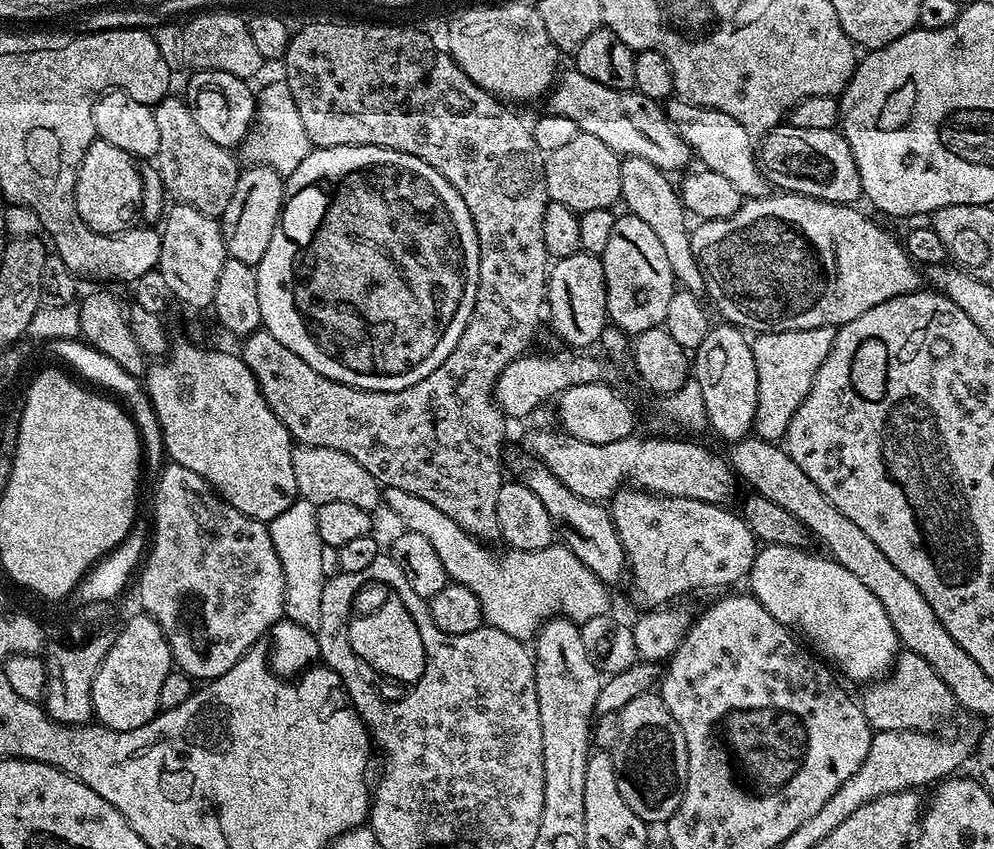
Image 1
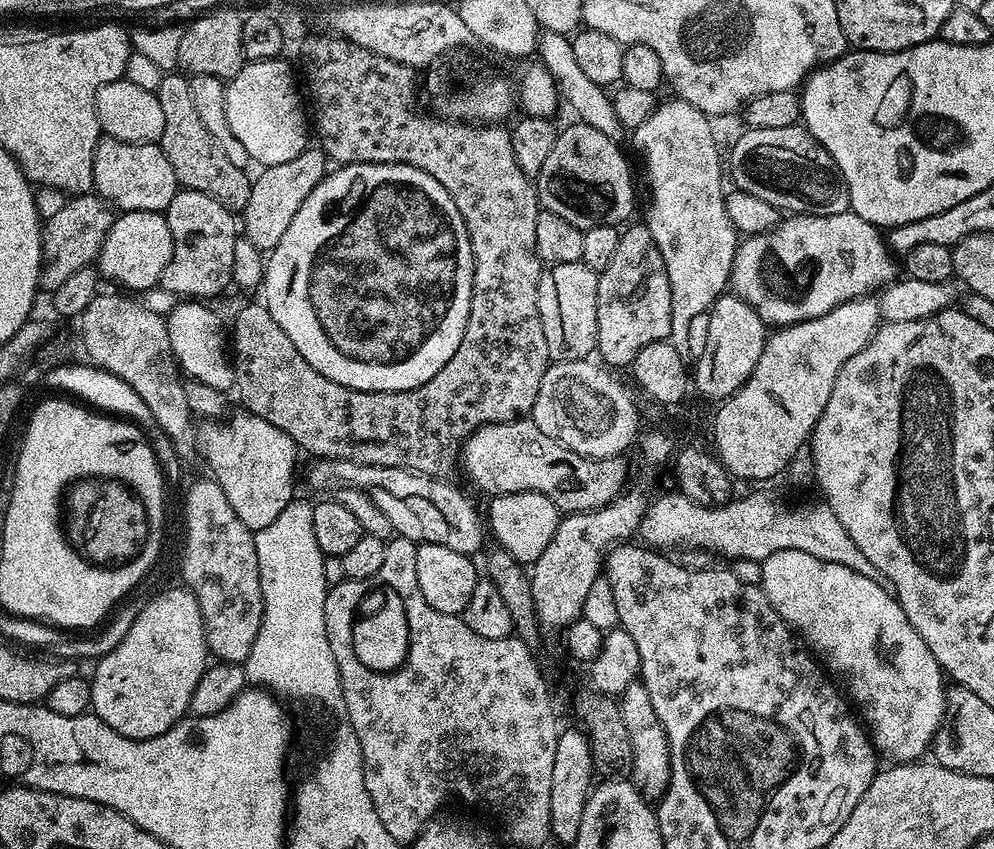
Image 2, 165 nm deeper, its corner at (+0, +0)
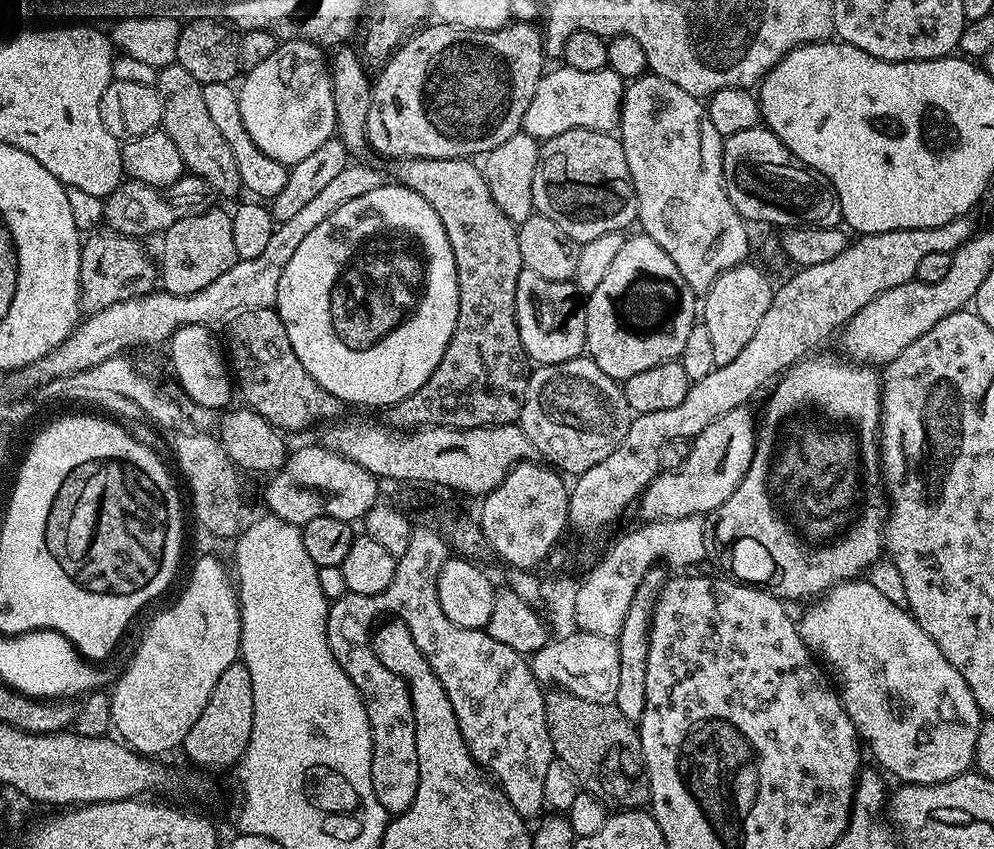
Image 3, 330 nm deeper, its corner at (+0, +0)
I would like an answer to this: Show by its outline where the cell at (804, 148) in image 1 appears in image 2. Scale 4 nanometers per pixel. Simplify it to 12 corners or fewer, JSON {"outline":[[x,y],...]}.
{"outline":[[795,124],[744,133],[739,191],[781,213],[849,211],[834,158]]}

